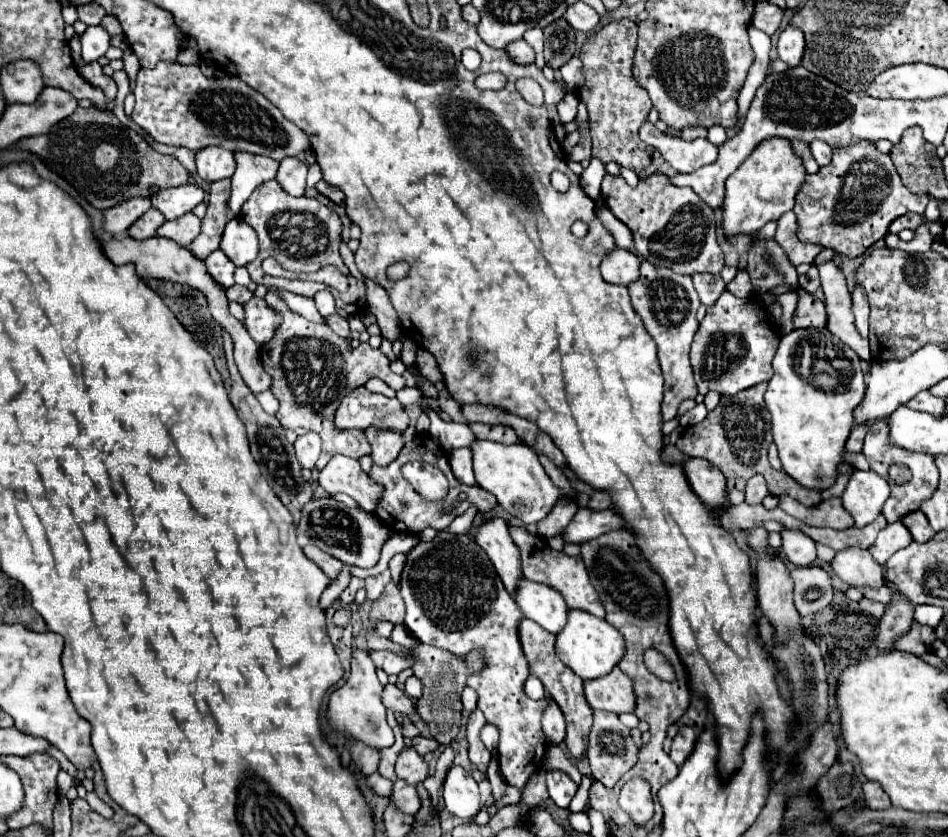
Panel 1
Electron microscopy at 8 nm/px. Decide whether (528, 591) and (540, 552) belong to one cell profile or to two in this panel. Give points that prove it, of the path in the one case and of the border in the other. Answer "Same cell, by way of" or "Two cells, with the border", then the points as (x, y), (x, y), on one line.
Two cells, with the border (523, 577), (529, 578), (534, 582), (547, 584), (554, 588), (554, 590), (557, 590), (564, 597), (569, 608)

